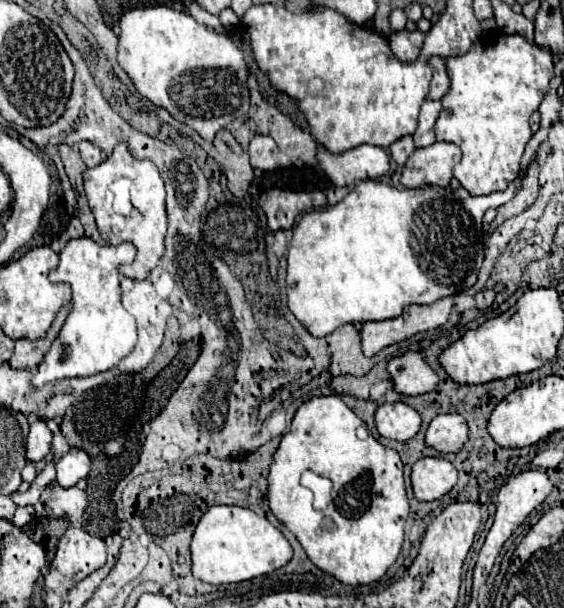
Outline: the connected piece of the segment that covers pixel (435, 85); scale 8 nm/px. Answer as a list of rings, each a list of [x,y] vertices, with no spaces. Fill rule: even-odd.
[[[433,57],[431,59],[433,65],[433,79],[431,79],[431,89],[429,89],[429,99],[441,99],[447,91],[449,91],[449,73],[445,67],[445,59],[443,57]]]

